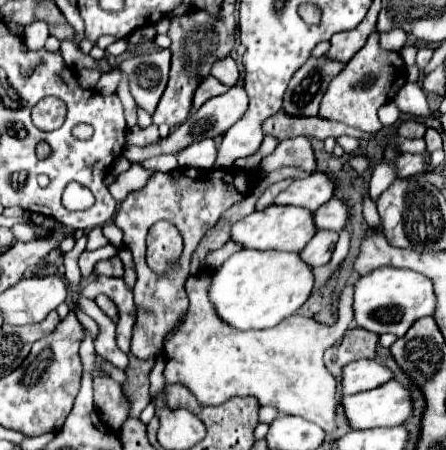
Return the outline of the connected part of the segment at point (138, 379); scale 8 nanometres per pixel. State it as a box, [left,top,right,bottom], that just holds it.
[122,354,154,418]

